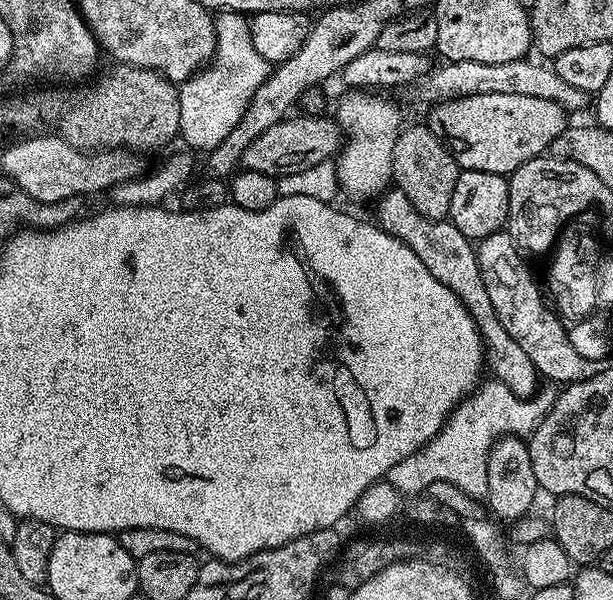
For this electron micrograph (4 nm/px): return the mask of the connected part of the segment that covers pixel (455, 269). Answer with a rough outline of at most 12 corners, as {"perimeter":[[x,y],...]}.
{"perimeter":[[396,186],[376,197],[377,227],[471,314],[492,379],[532,396],[537,370],[503,330],[474,241],[419,214]]}

